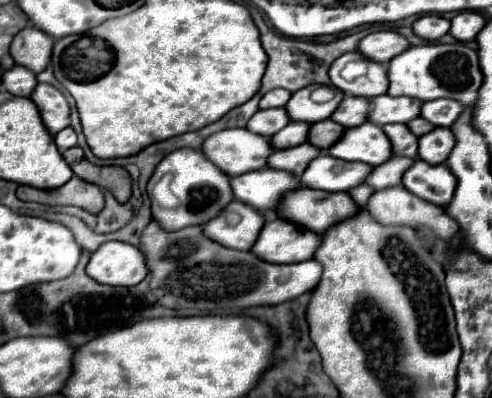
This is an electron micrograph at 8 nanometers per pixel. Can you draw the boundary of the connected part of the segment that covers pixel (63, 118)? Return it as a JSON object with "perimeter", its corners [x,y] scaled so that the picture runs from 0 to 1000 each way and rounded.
{"perimeter":[[[81,209],[65,234],[65,254],[77,264],[85,304],[106,339],[142,314],[138,254],[114,219]]]}

